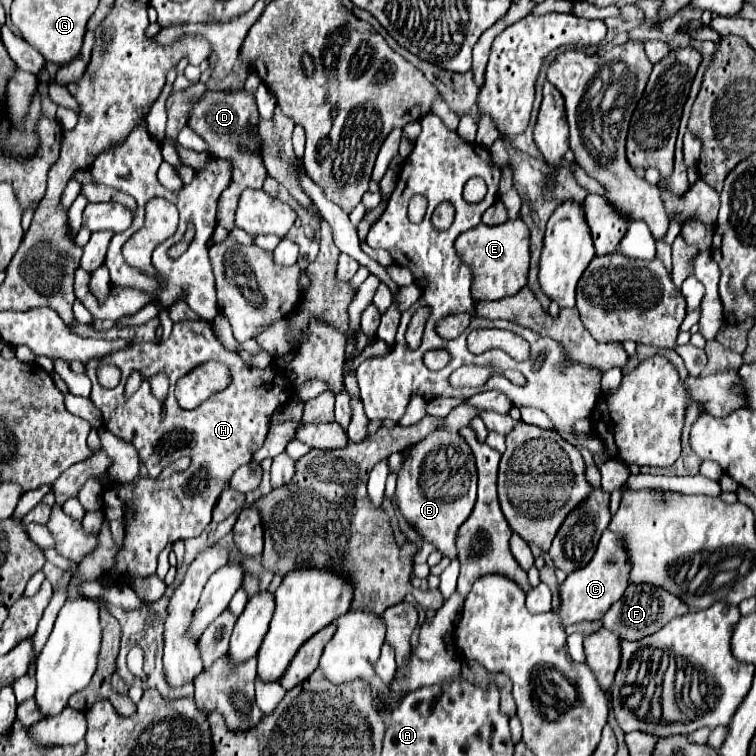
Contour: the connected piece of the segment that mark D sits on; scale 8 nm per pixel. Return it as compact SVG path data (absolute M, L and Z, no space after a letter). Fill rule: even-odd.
M211 91L205 93L191 109L189 113L189 123L187 123L209 147L209 153L213 157L219 159L227 159L233 167L233 183L225 189L217 206L217 223L221 227L225 227L227 231L231 231L233 225L233 215L239 201L239 193L245 187L253 187L253 189L261 189L263 181L267 177L267 169L263 165L263 157L257 151L249 149L249 139L251 133L255 133L257 125L259 125L259 111L255 105L255 99L251 95L247 95L245 91L235 91L235 93L221 93L221 91Z

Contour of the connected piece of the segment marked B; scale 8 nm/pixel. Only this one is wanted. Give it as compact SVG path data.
M439 429L435 433L431 433L431 437L419 441L413 451L411 457L405 461L399 479L397 479L397 505L401 515L405 517L405 521L417 531L417 535L429 543L433 543L445 557L455 559L455 537L457 537L457 529L461 527L461 523L469 517L473 505L475 505L475 497L477 497L477 469L475 469L475 459L473 453L469 449L469 445L463 441L463 437L459 433L451 433L447 429Z

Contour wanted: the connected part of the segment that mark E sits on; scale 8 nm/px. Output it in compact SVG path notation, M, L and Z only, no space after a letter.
M521 219L509 220L497 226L479 223L477 227L461 233L455 241L457 254L467 266L472 269L474 280L471 288L472 296L477 301L493 301L517 293L527 283L529 271L529 229Z

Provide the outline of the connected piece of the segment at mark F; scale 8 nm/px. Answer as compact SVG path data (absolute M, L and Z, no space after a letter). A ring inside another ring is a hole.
M629 585L623 593L623 597L611 605L611 609L605 613L603 617L603 625L613 631L617 637L627 639L627 641L639 641L647 635L653 635L655 631L659 631L665 623L669 623L673 617L677 615L685 615L689 611L689 607L675 595L667 593L661 587L653 587L653 585Z

